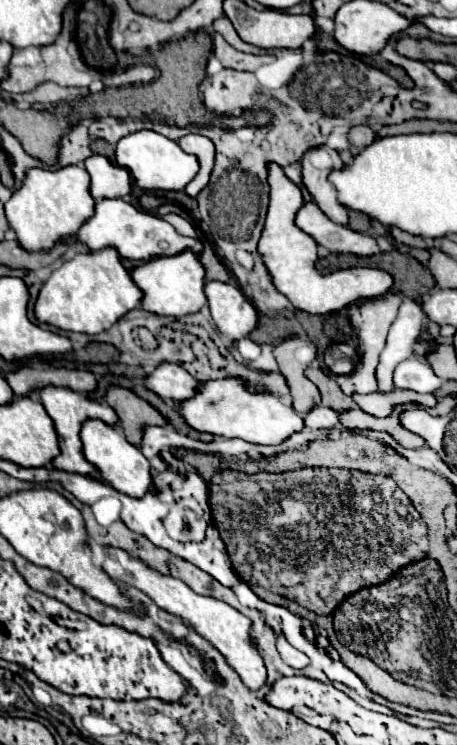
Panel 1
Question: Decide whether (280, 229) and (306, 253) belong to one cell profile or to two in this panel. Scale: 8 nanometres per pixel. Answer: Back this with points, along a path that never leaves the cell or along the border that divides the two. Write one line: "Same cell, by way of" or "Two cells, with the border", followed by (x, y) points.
Same cell, by way of (287, 248)

